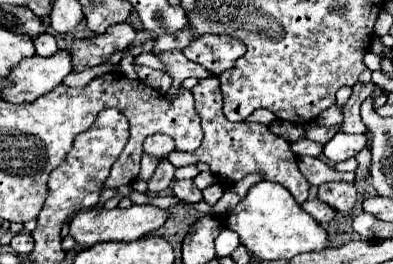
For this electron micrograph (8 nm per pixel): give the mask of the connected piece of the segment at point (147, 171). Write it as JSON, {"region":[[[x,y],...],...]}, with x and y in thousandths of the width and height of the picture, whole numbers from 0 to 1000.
{"region":[[[366,580],[366,587],[361,587],[361,648],[356,648],[351,678],[366,678],[366,686],[382,686],[382,670],[392,663],[392,640],[397,640],[397,625],[402,625],[397,595],[377,595],[377,587]]]}

